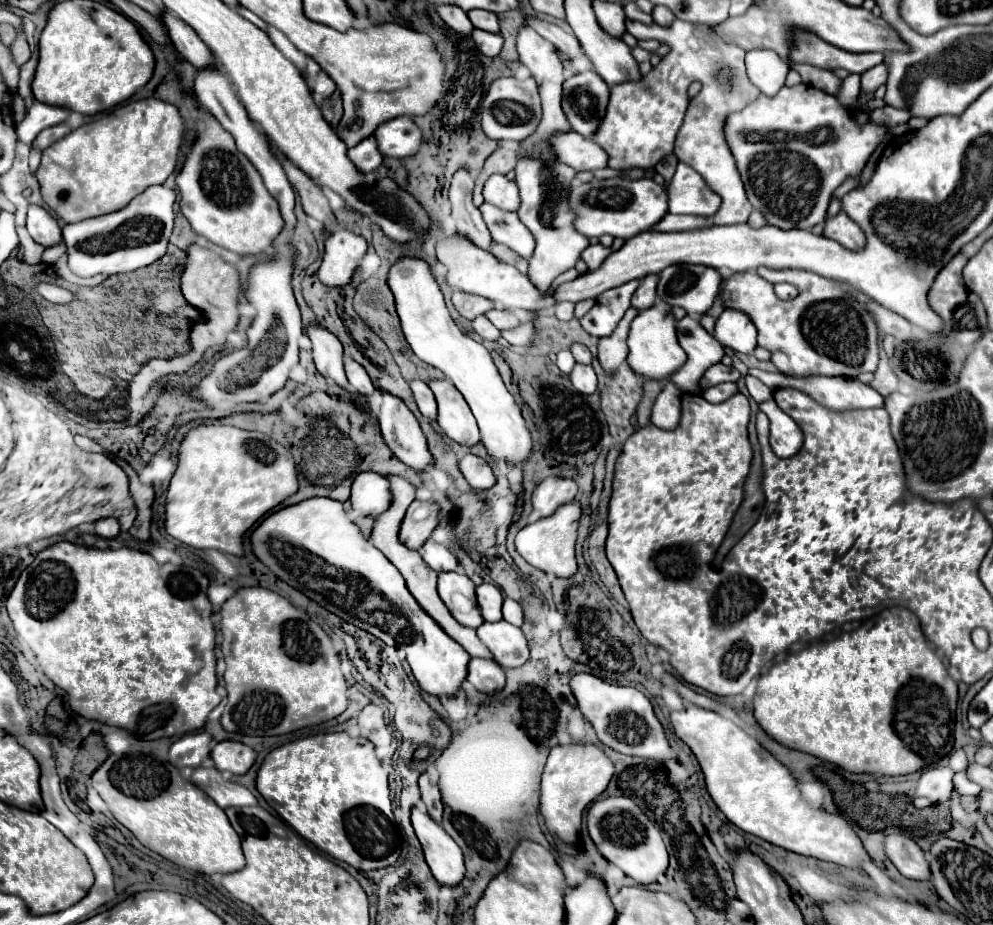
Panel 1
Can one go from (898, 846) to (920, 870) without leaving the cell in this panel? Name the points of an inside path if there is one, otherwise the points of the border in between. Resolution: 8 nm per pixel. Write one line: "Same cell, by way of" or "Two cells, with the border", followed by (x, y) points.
Same cell, by way of (907, 859)

